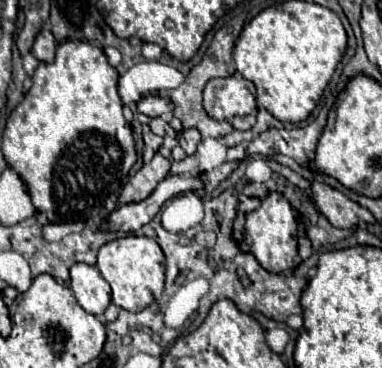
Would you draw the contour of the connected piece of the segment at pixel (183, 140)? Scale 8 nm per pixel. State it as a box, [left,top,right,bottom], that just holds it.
[179,128,201,154]

